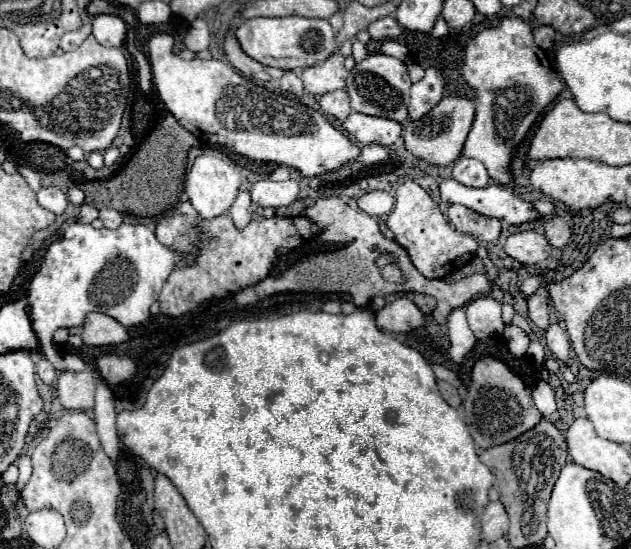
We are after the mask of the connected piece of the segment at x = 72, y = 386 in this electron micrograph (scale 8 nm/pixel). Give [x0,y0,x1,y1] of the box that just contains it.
[56,371,96,409]

